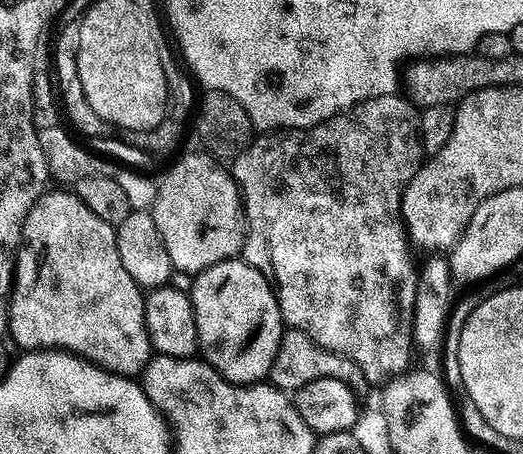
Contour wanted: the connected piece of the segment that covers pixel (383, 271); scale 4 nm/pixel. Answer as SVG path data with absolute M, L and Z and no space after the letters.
M405 94L381 95L372 97L365 103L358 103L340 115L333 115L322 123L305 129L287 129L269 137L255 138L244 153L232 161L232 174L237 183L244 204L246 220L246 241L242 244L241 254L264 278L272 281L276 288L282 322L287 328L308 333L316 345L338 355L348 357L364 369L367 384L381 384L383 381L402 374L411 366L413 339L413 307L416 300L416 287L419 268L410 256L411 240L402 219L402 194L424 162L424 152L420 138L420 111Z

